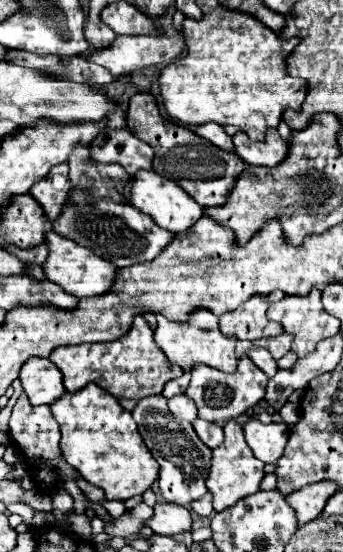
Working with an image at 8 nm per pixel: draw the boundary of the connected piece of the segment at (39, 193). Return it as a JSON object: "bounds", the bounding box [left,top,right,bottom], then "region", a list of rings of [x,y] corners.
{"bounds":[30,163,72,221],"region":[[[66,163],[56,165],[56,167],[52,167],[50,171],[64,173],[64,191],[58,191],[58,189],[54,187],[54,183],[52,183],[52,175],[54,175],[54,173],[50,173],[46,179],[42,179],[40,183],[36,183],[36,185],[30,189],[30,195],[40,203],[40,207],[44,209],[44,215],[46,215],[50,221],[54,221],[54,219],[60,215],[62,203],[66,201],[72,183],[70,183],[70,177],[68,177],[68,165],[66,165]]]}

